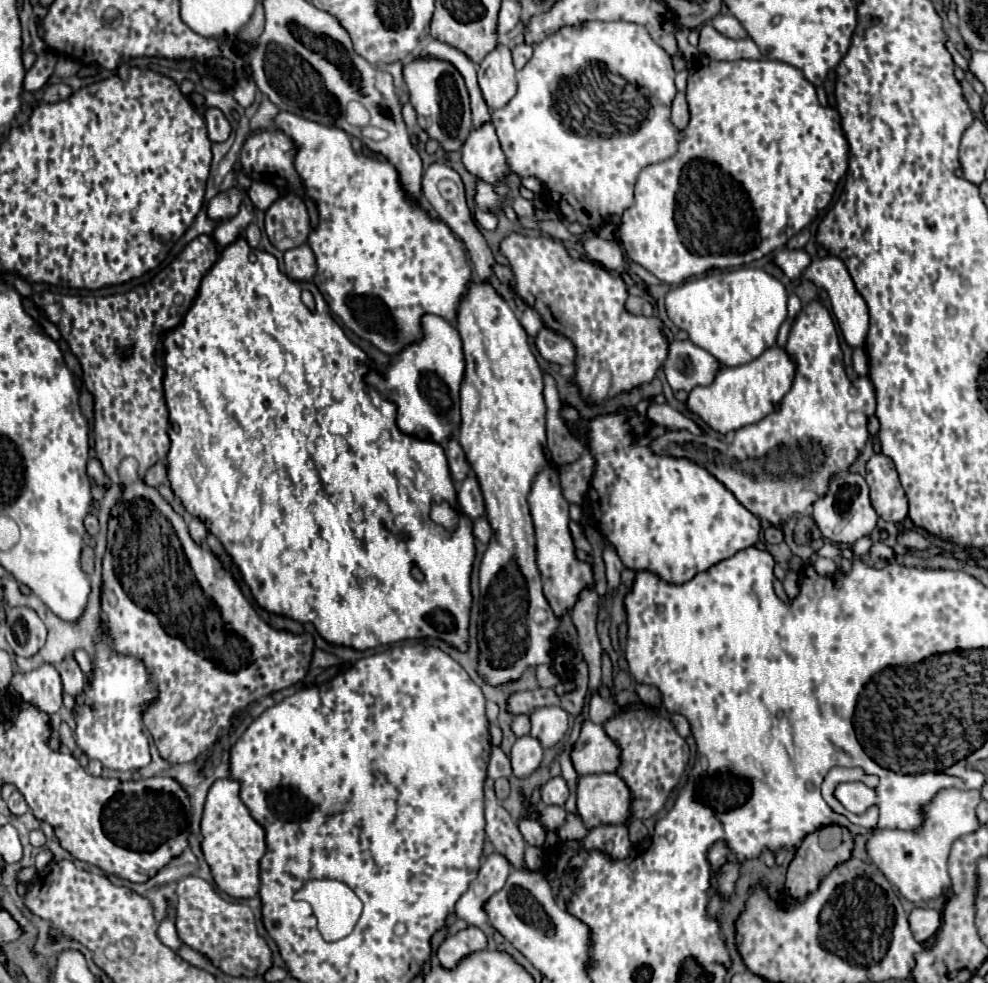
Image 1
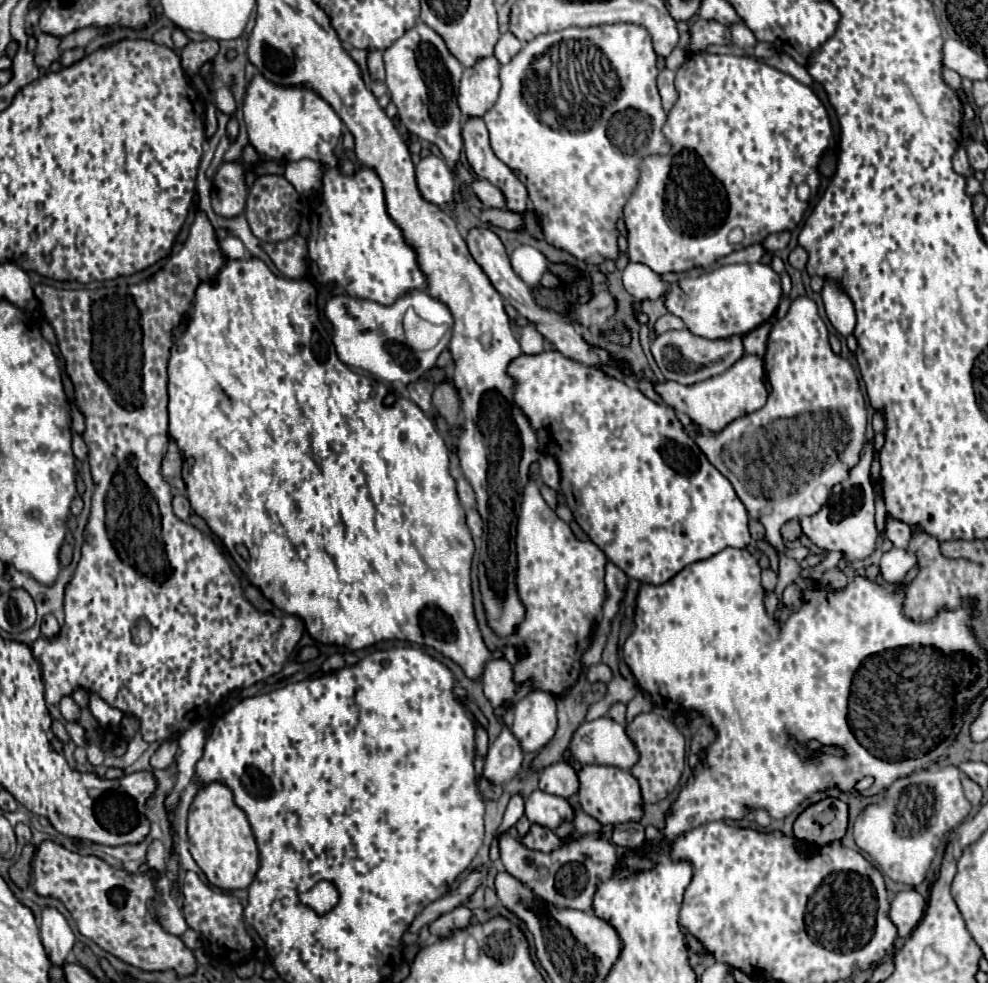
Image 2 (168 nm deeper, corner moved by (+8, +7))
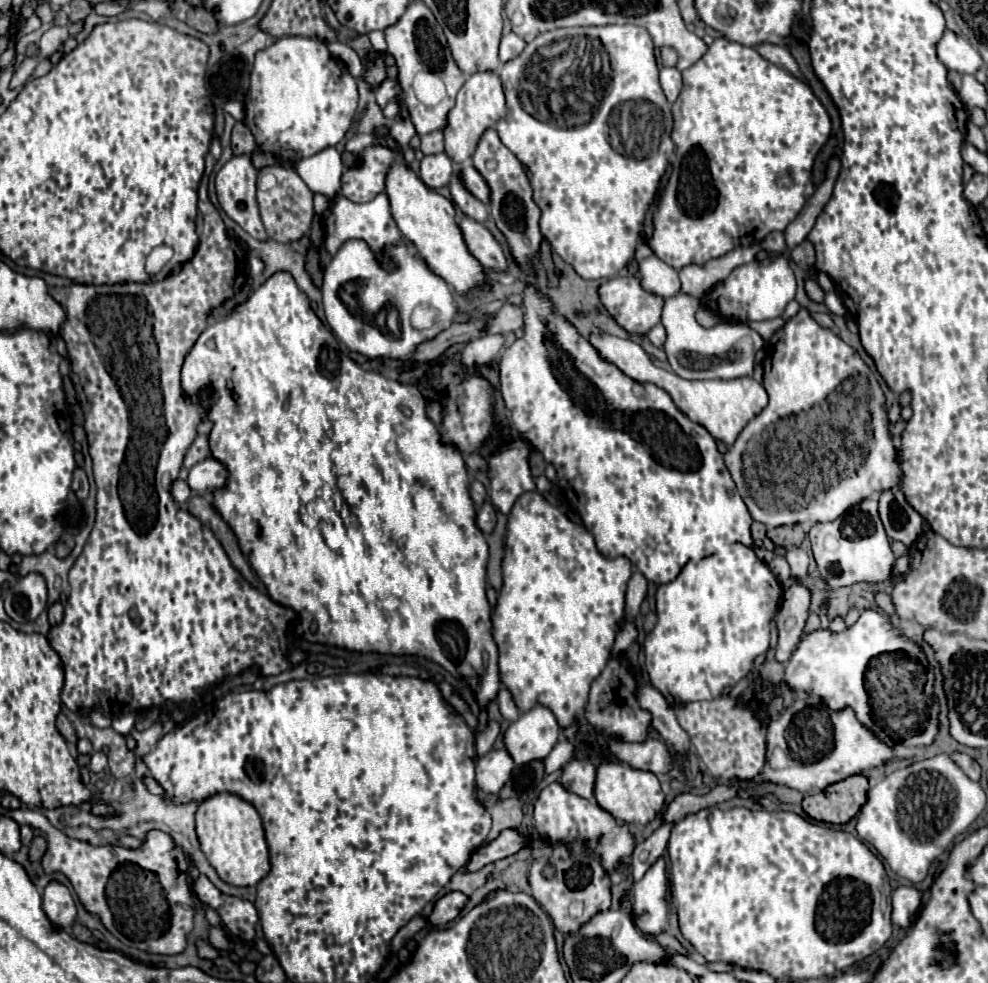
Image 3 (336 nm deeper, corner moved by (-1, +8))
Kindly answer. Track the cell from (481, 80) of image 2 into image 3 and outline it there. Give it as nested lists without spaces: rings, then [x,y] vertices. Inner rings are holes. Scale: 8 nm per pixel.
[[[476,72],[476,74],[468,76],[456,96],[454,108],[446,116],[446,130],[442,130],[444,152],[450,156],[450,160],[454,164],[462,164],[464,160],[468,160],[474,154],[476,144],[478,144],[480,136],[484,134],[484,130],[496,126],[496,122],[504,116],[506,116],[506,102],[504,102],[500,78],[494,72]]]

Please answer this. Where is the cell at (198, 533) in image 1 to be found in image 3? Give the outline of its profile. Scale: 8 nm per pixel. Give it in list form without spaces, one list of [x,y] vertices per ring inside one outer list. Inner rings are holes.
[[[176,478],[176,480],[172,482],[172,496],[174,496],[174,500],[176,500],[178,504],[184,504],[184,502],[190,498],[190,486],[188,486],[184,480]]]

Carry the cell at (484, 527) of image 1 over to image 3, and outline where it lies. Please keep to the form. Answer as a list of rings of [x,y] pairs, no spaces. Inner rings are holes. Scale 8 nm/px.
[[[484,502],[484,506],[478,510],[478,516],[476,516],[476,524],[478,528],[484,532],[484,534],[490,534],[494,524],[496,524],[496,512],[494,512],[494,506],[490,502]]]

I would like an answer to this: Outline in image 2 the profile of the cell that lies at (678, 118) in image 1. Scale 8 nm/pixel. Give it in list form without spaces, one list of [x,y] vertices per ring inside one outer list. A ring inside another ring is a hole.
[[[663,69],[657,77],[657,87],[659,87],[661,99],[663,99],[663,109],[665,111],[669,111],[673,107],[673,103],[677,101],[677,91],[675,91],[673,79],[675,79],[675,73],[669,71],[669,69]]]

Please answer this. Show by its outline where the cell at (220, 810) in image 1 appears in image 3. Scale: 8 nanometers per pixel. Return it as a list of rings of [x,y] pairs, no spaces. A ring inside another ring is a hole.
[[[214,794],[200,802],[196,812],[196,834],[200,848],[218,876],[232,886],[256,886],[268,872],[268,844],[256,808],[236,794]]]

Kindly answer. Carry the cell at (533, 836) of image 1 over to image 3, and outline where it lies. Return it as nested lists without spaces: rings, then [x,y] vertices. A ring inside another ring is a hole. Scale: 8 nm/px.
[[[448,892],[444,894],[436,904],[434,904],[434,910],[432,914],[428,916],[428,922],[432,926],[442,926],[442,924],[448,924],[452,922],[454,918],[460,916],[460,910],[462,906],[466,904],[466,896],[462,892]]]

